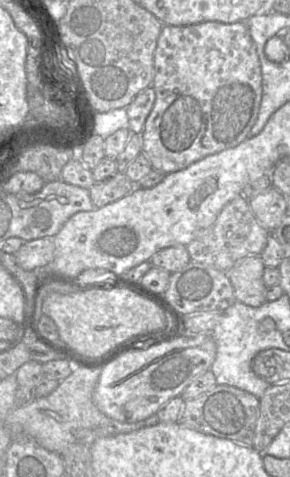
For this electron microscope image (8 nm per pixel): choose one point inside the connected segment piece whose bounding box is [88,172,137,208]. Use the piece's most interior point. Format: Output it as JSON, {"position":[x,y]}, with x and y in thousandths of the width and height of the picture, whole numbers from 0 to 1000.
{"position":[403,390]}

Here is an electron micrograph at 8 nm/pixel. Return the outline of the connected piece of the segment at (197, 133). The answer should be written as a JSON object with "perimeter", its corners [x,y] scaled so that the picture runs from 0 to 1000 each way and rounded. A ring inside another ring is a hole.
{"perimeter":[[[714,44],[638,55],[562,52],[531,109],[531,166],[524,182],[534,189],[538,208],[528,226],[503,249],[486,283],[490,319],[514,331],[528,354],[559,358],[572,365],[607,361],[724,323],[752,321],[766,314],[824,304],[855,289],[866,268],[886,252],[903,208],[897,128],[848,46],[762,48]]]}

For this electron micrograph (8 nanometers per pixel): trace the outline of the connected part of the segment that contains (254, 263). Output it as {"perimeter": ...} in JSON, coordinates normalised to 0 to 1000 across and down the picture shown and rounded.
{"perimeter":[[[859,535],[824,545],[786,570],[814,631],[893,644],[917,633],[917,597],[907,589],[914,553],[897,535]]]}

